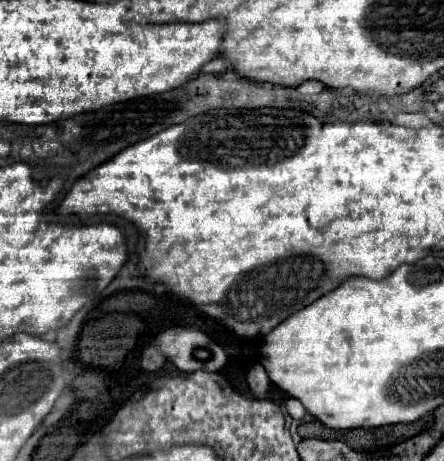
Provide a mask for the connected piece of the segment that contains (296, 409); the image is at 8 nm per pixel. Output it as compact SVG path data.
M286 399L286 401L284 401L284 405L286 405L288 413L290 413L296 421L300 421L300 419L306 415L306 409L302 407L302 403L300 403L298 399Z

